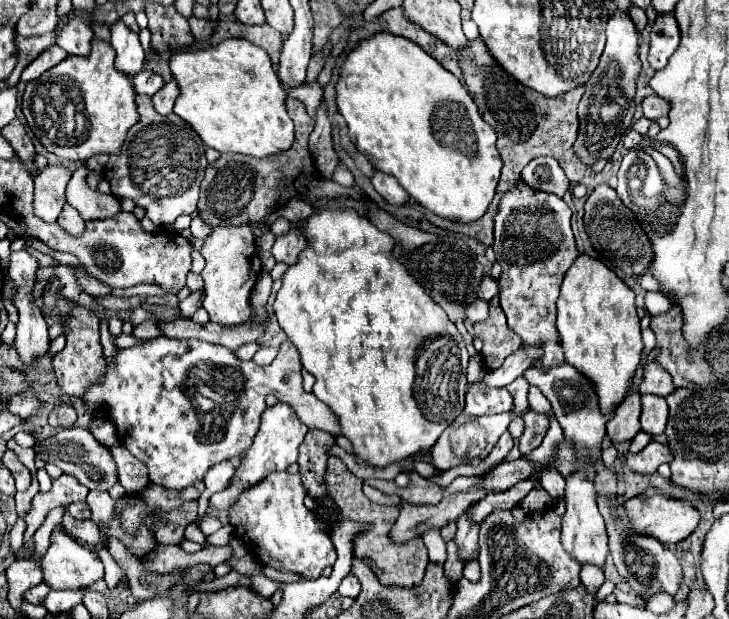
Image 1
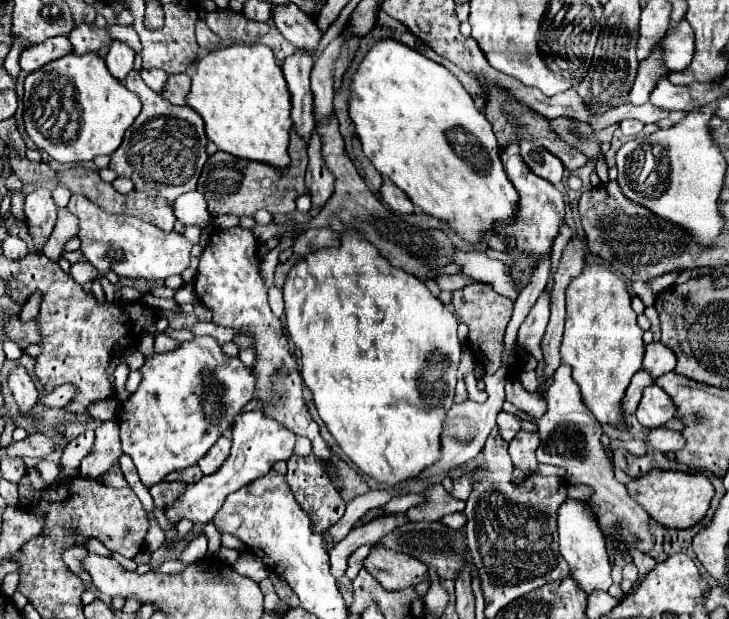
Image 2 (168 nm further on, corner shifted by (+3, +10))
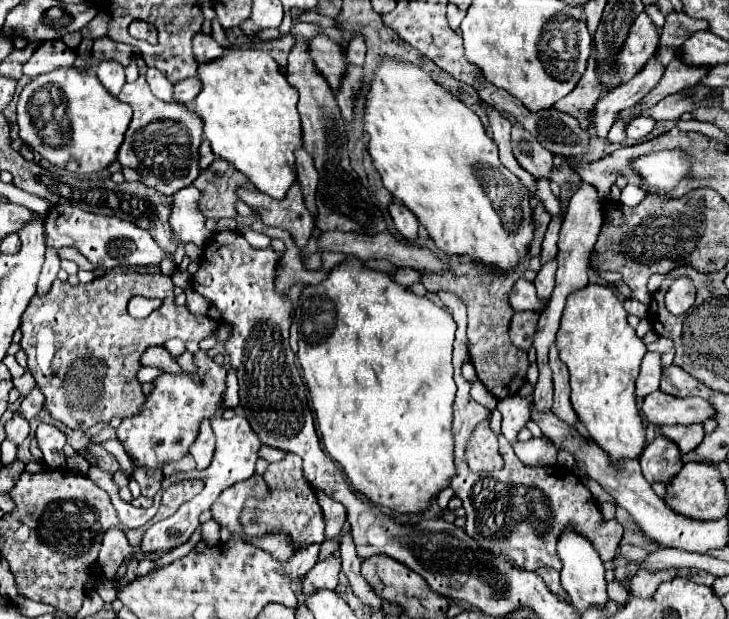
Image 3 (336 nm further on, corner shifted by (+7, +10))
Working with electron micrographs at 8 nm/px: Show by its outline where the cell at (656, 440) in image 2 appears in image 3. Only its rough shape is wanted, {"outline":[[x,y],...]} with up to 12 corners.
{"outline":[[661,426],[659,434],[689,454],[703,440],[703,426]]}

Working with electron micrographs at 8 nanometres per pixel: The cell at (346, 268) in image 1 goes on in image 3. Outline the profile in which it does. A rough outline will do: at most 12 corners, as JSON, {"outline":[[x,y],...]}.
{"outline":[[355,256],[293,304],[325,450],[399,512],[451,474],[455,320]]}

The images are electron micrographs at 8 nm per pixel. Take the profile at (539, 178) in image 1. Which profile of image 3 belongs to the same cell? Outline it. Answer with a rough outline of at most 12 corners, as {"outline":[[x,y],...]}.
{"outline":[[515,124],[517,162],[535,178],[551,178],[553,154]]}

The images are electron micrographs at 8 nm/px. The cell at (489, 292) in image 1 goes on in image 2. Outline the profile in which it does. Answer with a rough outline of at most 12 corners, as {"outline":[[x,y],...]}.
{"outline":[[463,274],[439,276],[437,286],[441,290],[457,290],[473,280]]}

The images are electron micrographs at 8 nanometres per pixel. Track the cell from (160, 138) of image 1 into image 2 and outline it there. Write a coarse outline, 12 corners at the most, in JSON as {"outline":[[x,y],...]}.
{"outline":[[155,94],[111,154],[135,190],[171,204],[197,186],[207,162],[203,118]]}

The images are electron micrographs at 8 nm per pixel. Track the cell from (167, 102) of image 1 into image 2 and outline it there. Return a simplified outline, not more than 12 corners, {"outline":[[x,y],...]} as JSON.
{"outline":[[189,74],[169,76],[163,98],[185,106],[191,88]]}

